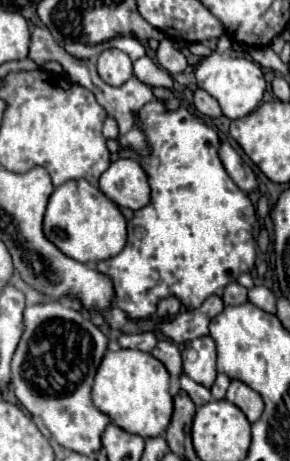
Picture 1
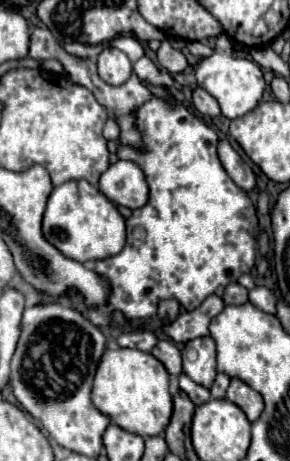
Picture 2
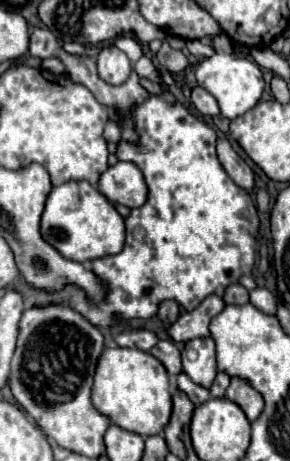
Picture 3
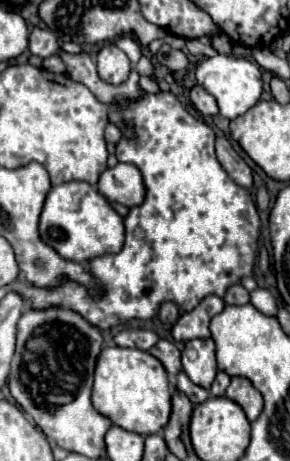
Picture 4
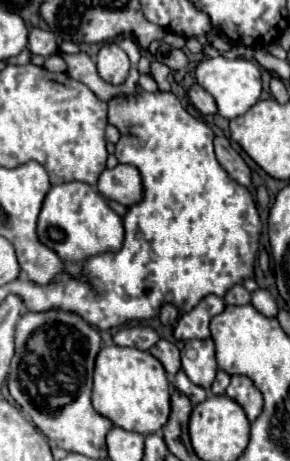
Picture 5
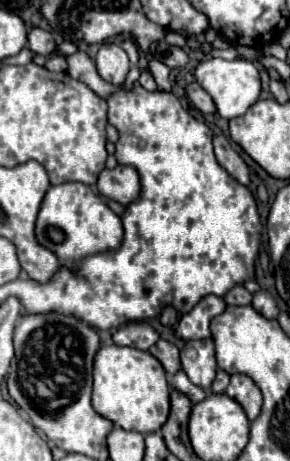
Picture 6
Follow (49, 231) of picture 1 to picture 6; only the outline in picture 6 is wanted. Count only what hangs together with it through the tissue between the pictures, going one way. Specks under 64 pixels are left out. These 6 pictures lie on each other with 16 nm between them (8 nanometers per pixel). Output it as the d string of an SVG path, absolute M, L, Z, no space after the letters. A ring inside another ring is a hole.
M64 182L50 186L44 194L34 234L38 244L54 252L60 262L78 262L84 256L118 248L124 228L120 228L120 218L86 184Z

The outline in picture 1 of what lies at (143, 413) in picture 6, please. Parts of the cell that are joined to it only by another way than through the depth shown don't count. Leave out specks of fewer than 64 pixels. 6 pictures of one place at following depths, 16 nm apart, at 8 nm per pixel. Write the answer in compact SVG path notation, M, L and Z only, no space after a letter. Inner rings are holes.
M130 348L106 350L104 360L100 362L100 368L94 378L92 402L116 426L130 434L138 434L142 438L162 436L172 418L172 396L168 388L168 370L152 354Z

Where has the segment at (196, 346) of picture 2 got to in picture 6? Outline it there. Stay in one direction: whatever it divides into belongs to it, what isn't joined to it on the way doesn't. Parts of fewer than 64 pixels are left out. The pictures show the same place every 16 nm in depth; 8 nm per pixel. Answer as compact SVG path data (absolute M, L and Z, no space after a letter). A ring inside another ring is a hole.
M190 340L180 351L182 370L188 374L190 382L200 386L204 392L210 390L216 376L216 358L214 358L214 340Z

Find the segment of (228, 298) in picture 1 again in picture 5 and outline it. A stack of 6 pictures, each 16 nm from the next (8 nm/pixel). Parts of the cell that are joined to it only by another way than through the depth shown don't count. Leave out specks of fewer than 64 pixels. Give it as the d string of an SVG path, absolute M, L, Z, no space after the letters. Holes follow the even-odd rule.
M236 284L236 286L232 286L228 292L226 292L226 296L224 296L224 302L226 304L236 304L236 306L240 306L240 304L250 304L250 292L242 286L242 284Z

